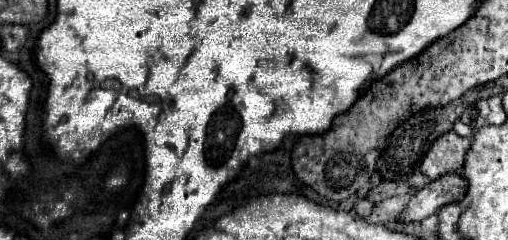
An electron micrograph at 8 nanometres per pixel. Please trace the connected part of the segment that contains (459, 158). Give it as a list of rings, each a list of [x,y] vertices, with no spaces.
[[[453,131],[441,135],[433,143],[429,153],[425,155],[425,159],[421,163],[421,173],[427,175],[429,179],[437,179],[445,173],[461,171],[463,161],[465,161],[465,153],[469,151],[469,147],[471,147],[469,139],[459,137]]]

